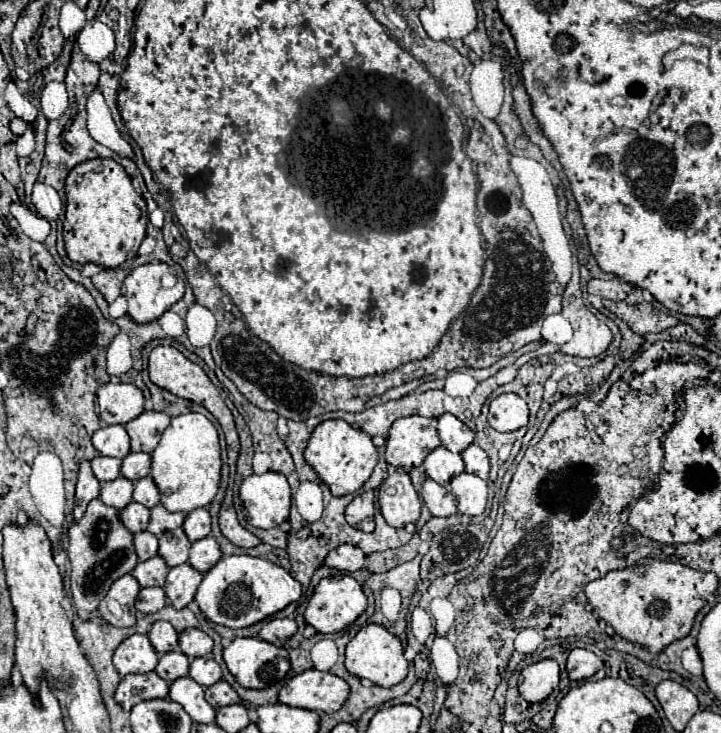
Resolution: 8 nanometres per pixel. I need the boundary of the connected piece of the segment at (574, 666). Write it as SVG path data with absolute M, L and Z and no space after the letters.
M573 648L567 658L567 672L573 682L581 682L591 678L599 668L603 668L603 662L585 648Z

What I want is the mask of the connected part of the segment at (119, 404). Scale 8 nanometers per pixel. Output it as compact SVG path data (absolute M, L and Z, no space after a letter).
M103 384L97 390L99 418L107 424L127 424L137 418L145 408L143 392L133 384Z

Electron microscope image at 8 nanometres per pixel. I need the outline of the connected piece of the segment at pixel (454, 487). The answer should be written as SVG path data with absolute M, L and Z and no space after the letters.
M459 474L451 480L451 492L457 498L457 508L461 514L477 516L483 514L487 504L487 482L475 474Z

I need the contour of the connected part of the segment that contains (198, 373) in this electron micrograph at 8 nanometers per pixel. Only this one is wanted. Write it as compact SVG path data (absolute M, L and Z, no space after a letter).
M157 346L157 348L153 348L153 352L149 356L149 378L151 378L153 384L157 384L157 386L181 396L181 398L187 398L187 400L191 400L195 404L203 404L217 418L217 422L221 424L227 444L239 444L239 436L237 436L237 430L235 430L231 410L223 402L223 398L219 394L219 388L209 380L209 376L205 374L205 370L201 366L197 366L195 362L185 358L177 348L173 348L173 346Z

